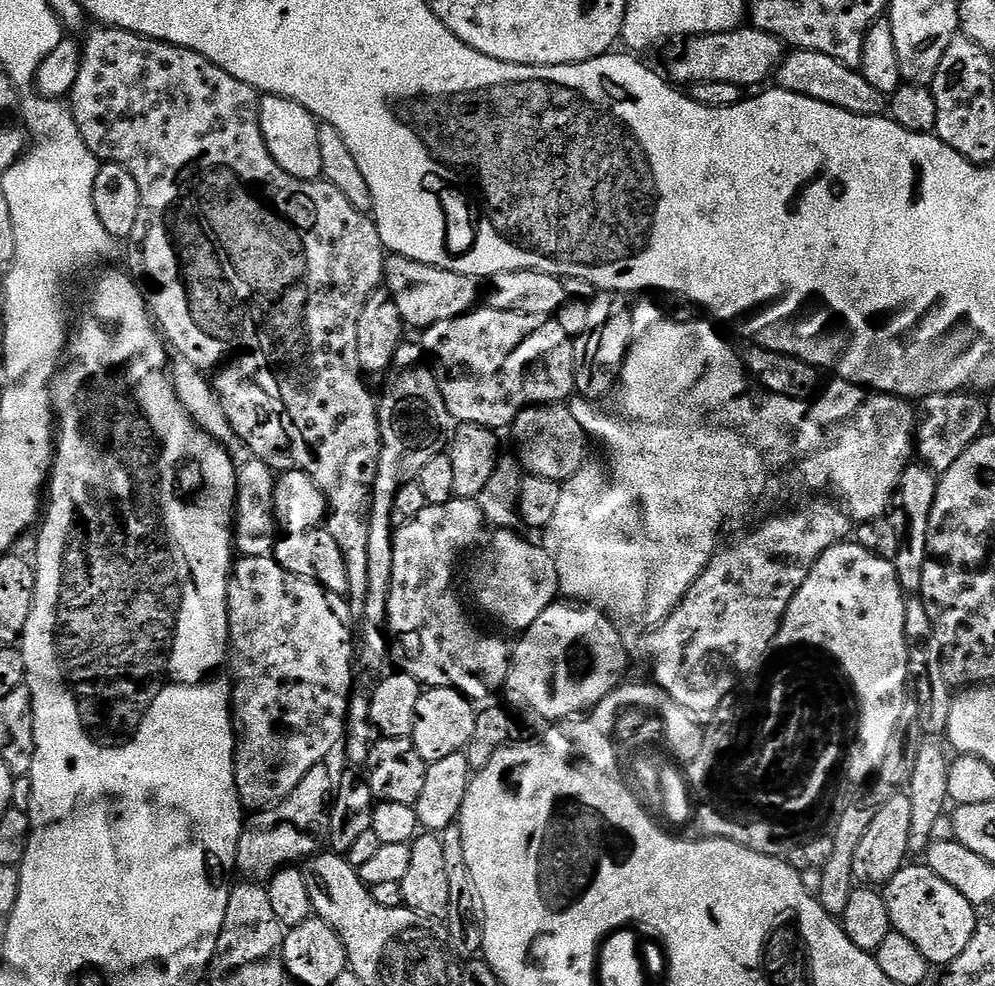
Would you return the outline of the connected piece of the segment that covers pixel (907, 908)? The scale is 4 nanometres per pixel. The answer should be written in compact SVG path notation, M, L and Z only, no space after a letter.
M906 866L901 872L894 874L890 883L883 885L882 895L886 902L886 910L890 910L890 922L898 934L910 938L910 942L914 942L914 946L922 950L929 965L947 966L954 962L954 958L958 958L958 954L962 954L962 950L966 950L966 946L970 946L970 938L974 938L976 933L977 909L966 898L962 898L962 894L958 894L958 890L950 886L950 882L942 882L942 878L938 878L938 874L934 874L931 868L912 867Z

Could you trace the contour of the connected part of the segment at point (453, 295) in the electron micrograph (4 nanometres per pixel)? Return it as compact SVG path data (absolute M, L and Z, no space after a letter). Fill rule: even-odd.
M389 255L384 262L383 287L394 298L394 306L398 306L398 314L402 314L405 325L409 329L423 330L438 322L446 322L450 318L465 316L477 307L482 300L482 288L479 288L477 277L458 274L450 270L442 270L438 266L430 266L426 262L414 262L405 256Z

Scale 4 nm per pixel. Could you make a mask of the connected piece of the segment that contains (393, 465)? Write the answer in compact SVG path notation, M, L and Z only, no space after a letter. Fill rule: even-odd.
M401 342L394 354L392 368L383 381L384 397L378 400L380 414L380 457L378 470L372 487L372 502L368 505L368 529L370 530L370 546L366 554L370 557L370 579L366 581L366 598L362 605L364 621L358 628L358 660L365 664L370 671L376 672L385 663L389 663L388 634L388 603L390 602L390 578L394 570L394 529L392 527L392 514L394 498L402 486L416 483L418 474L426 467L426 462L438 453L445 451L450 440L450 429L454 421L452 415L446 410L446 402L442 402L442 390L438 390L438 382L432 373L432 365L424 355L423 347L419 343L408 344Z

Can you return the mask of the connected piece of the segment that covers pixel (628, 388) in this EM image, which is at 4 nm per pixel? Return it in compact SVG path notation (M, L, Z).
M648 298L637 300L640 301L632 304L632 345L628 348L628 357L624 360L615 388L603 400L576 398L570 404L574 418L578 421L578 426L582 426L584 435L589 441L596 443L597 440L604 447L604 457L601 460L589 459L580 467L578 474L561 483L562 495L554 513L554 522L542 530L542 545L553 558L555 569L558 570L561 593L569 601L597 608L625 638L640 636L643 632L648 634L659 627L680 605L690 586L694 586L696 579L708 569L708 563L716 557L722 544L720 531L724 528L724 519L727 516L750 515L763 502L764 496L768 500L778 499L784 492L784 479L791 472L793 478L800 480L801 486L809 488L812 494L827 493L824 491L829 488L833 492L831 495L839 501L853 521L881 519L887 513L884 511L889 511L898 482L913 459L918 423L917 409L909 401L898 396L873 394L869 389L861 388L859 384L850 384L847 380L839 378L833 379L833 384L829 388L827 385L813 400L795 400L789 396L764 394L761 395L759 404L748 393L750 380L746 375L741 353L736 353L715 332L717 329L707 319L697 318L689 324L679 324L664 315L664 309L659 303L651 304Z

